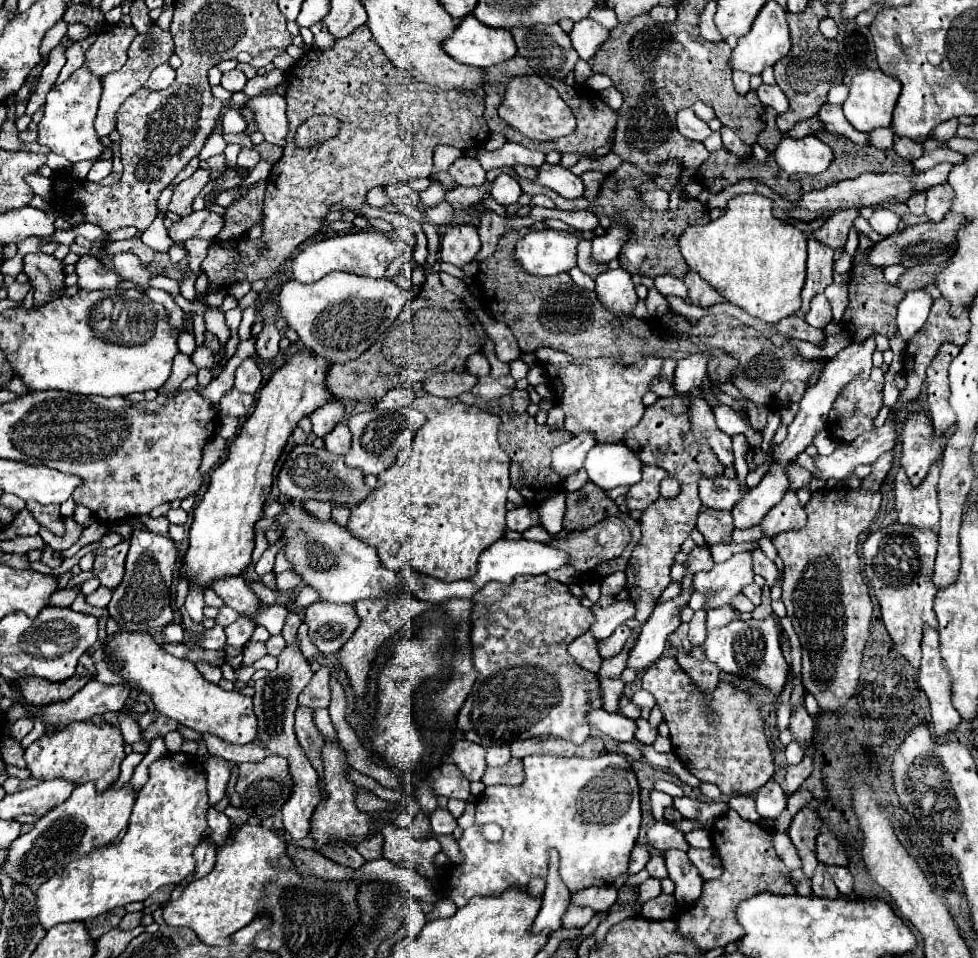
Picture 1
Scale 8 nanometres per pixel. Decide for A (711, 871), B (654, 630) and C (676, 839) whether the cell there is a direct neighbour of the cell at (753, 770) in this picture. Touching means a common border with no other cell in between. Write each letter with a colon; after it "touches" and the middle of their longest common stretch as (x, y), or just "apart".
A: apart
B: touches (651, 664)
C: apart

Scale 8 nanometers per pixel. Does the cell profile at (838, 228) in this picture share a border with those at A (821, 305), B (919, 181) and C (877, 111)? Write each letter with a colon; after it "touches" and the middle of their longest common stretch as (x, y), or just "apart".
A: apart
B: touches (844, 210)
C: apart

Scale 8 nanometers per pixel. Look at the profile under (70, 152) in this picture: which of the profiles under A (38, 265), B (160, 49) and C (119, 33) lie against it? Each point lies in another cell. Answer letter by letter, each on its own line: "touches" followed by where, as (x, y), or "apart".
A: apart
B: touches (97, 109)
C: touches (92, 71)

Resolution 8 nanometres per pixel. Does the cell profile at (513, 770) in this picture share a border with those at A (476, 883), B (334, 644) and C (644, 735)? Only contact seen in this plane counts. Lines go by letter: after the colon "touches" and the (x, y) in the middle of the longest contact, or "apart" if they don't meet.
A: touches (509, 784)
B: apart
C: apart

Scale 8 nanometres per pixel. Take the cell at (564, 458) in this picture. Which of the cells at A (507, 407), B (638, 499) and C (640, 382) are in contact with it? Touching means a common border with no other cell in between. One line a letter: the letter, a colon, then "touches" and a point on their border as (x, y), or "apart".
A: touches (551, 458)
B: apart
C: touches (588, 430)

